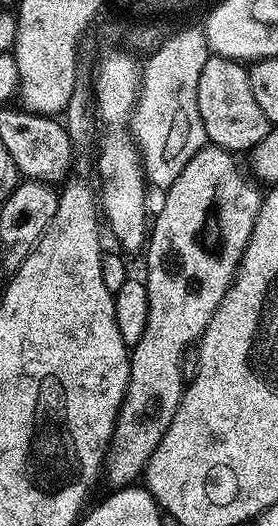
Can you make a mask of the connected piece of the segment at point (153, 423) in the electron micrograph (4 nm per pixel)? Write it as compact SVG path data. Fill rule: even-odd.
M205 144L192 157L190 164L186 164L178 180L174 180L174 184L170 184L163 191L164 203L160 206L160 215L157 216L156 223L151 223L150 233L146 238L146 285L150 316L146 316L146 332L142 332L142 340L138 340L138 344L130 350L128 387L116 417L114 432L102 467L103 481L108 481L113 491L133 485L143 475L148 462L154 456L154 448L158 448L162 436L166 436L166 428L170 428L174 412L178 412L178 404L184 396L186 381L181 374L181 362L189 353L188 345L191 342L193 345L199 339L210 324L218 304L222 304L222 296L226 296L226 292L231 288L246 244L254 232L262 194L261 191L255 190L257 187L249 181L246 174L244 179L239 164L232 158L235 157L221 146Z

